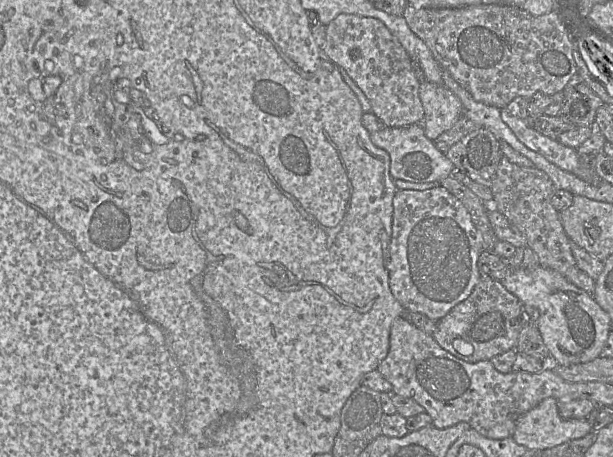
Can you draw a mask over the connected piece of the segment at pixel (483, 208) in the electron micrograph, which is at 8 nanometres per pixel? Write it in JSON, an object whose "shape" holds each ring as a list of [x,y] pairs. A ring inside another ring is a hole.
{"shape":[[[454,174],[441,179],[439,184],[446,188],[466,207],[473,224],[482,237],[483,251],[493,253],[498,238],[488,218],[487,204],[456,179]]]}

